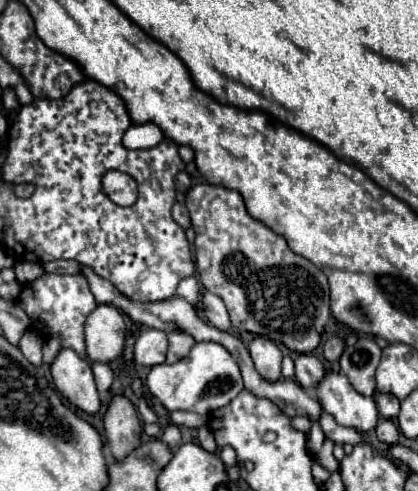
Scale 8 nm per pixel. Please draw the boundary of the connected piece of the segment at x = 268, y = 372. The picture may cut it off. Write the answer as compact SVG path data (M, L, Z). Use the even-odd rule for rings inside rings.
M254 337L248 345L250 357L254 361L254 369L266 381L280 381L282 379L282 353L274 341L266 337Z

